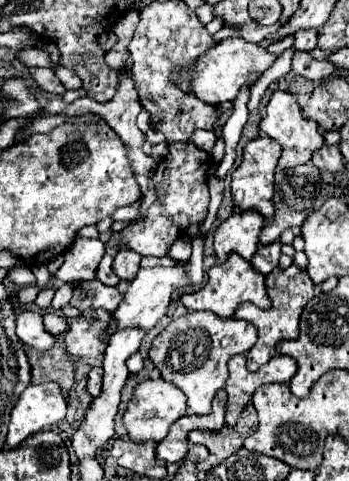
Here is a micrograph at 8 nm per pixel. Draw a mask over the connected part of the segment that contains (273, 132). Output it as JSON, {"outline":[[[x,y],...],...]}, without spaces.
{"outline":[[[274,91],[268,107],[266,107],[266,115],[260,121],[260,129],[262,133],[266,133],[268,137],[276,139],[282,145],[282,157],[278,161],[280,167],[296,167],[296,165],[304,165],[312,159],[312,153],[316,149],[320,149],[320,145],[324,145],[324,137],[318,131],[316,121],[312,119],[304,119],[296,101],[296,95],[286,93],[286,91]]]}

